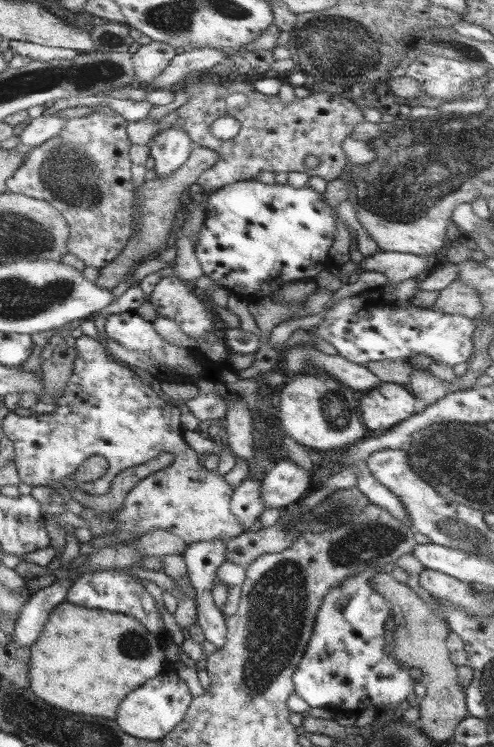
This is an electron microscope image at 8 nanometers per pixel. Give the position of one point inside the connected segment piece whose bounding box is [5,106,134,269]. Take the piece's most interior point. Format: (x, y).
(83, 172)

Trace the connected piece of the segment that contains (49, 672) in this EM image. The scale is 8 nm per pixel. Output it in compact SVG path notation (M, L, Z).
M63 601L53 607L39 634L39 640L31 644L29 684L31 692L37 698L45 700L55 708L114 719L115 708L121 703L119 700L123 700L127 692L139 688L145 681L159 675L165 663L159 639L149 634L141 622L131 616L97 608L83 608Z

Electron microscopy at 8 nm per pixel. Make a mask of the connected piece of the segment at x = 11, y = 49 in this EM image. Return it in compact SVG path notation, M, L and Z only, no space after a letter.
M11 40L8 42L7 49L1 53L4 62L9 62L14 55L23 56L36 62L50 62L58 59L59 61L73 61L78 56L77 51L65 48L52 48L32 44L31 42Z

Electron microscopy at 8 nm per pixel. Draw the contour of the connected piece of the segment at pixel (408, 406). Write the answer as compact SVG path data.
M386 382L362 392L359 399L360 420L366 430L374 433L405 420L418 407L413 394L401 385Z

